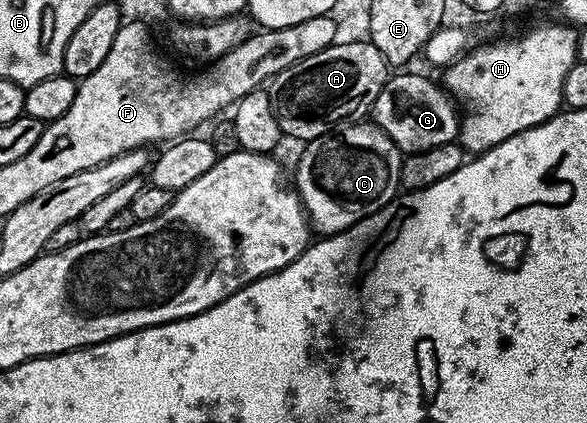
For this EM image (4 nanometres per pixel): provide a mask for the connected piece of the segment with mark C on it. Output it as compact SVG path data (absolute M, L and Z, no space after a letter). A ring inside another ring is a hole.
M347 123L318 139L308 140L302 147L305 148L297 163L295 190L305 207L312 230L318 236L338 235L397 198L401 187L403 152L376 123Z

